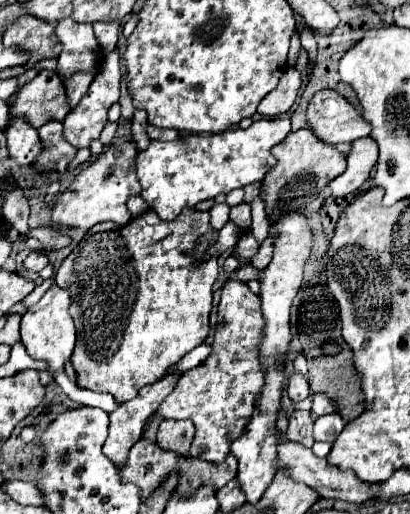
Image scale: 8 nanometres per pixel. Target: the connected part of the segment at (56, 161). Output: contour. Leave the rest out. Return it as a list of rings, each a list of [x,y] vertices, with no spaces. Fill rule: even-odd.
[[[46,122],[38,132],[44,150],[40,152],[36,162],[32,162],[28,168],[34,170],[34,176],[44,176],[44,178],[48,178],[48,168],[50,174],[66,172],[68,164],[74,160],[78,150],[64,138],[62,122]]]

